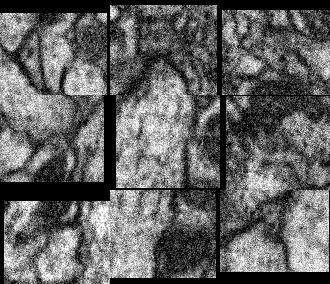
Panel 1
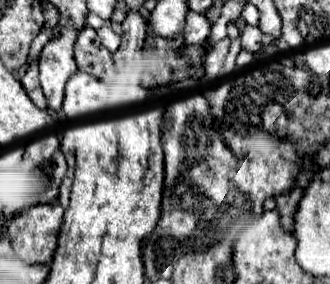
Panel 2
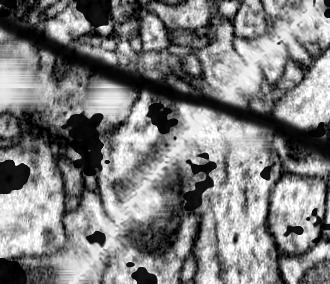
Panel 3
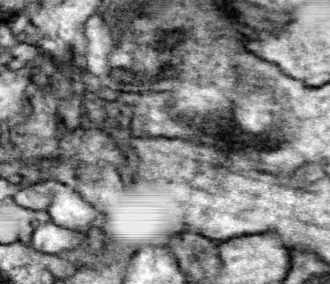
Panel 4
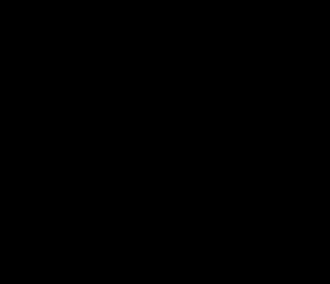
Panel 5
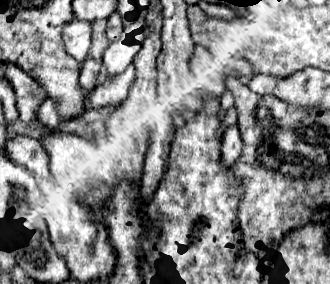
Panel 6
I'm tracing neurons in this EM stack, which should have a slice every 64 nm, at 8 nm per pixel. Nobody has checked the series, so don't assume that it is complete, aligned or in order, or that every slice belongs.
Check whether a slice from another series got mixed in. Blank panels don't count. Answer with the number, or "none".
none

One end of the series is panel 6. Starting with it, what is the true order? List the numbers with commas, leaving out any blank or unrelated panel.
6, 4, 3, 2, 1

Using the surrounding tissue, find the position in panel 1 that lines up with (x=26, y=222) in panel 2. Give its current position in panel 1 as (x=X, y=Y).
(x=47, y=244)

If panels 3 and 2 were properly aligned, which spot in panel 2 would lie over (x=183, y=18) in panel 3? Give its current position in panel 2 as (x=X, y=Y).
(x=161, y=55)

